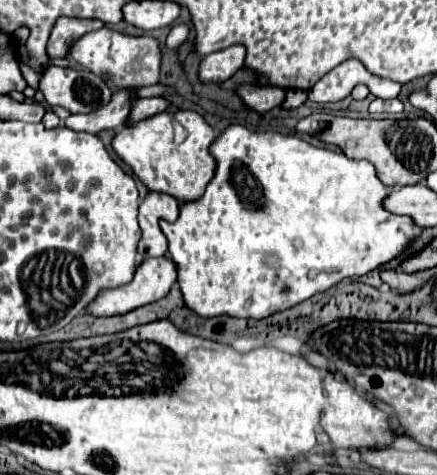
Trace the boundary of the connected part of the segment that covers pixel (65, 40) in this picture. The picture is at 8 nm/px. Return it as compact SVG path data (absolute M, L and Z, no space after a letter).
M73 17L57 19L57 23L51 31L49 43L47 43L50 58L66 57L77 37L81 37L93 29L101 29L101 27L103 27L103 23L99 23L99 19L73 19Z

